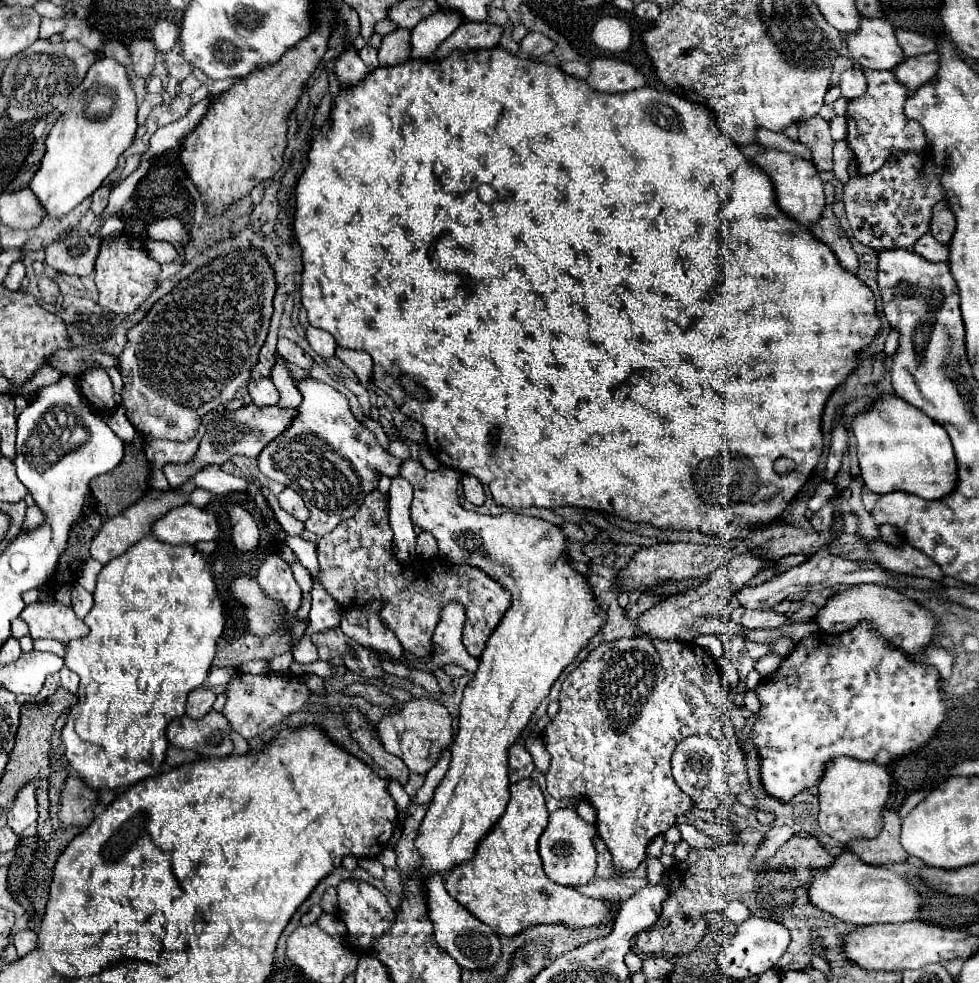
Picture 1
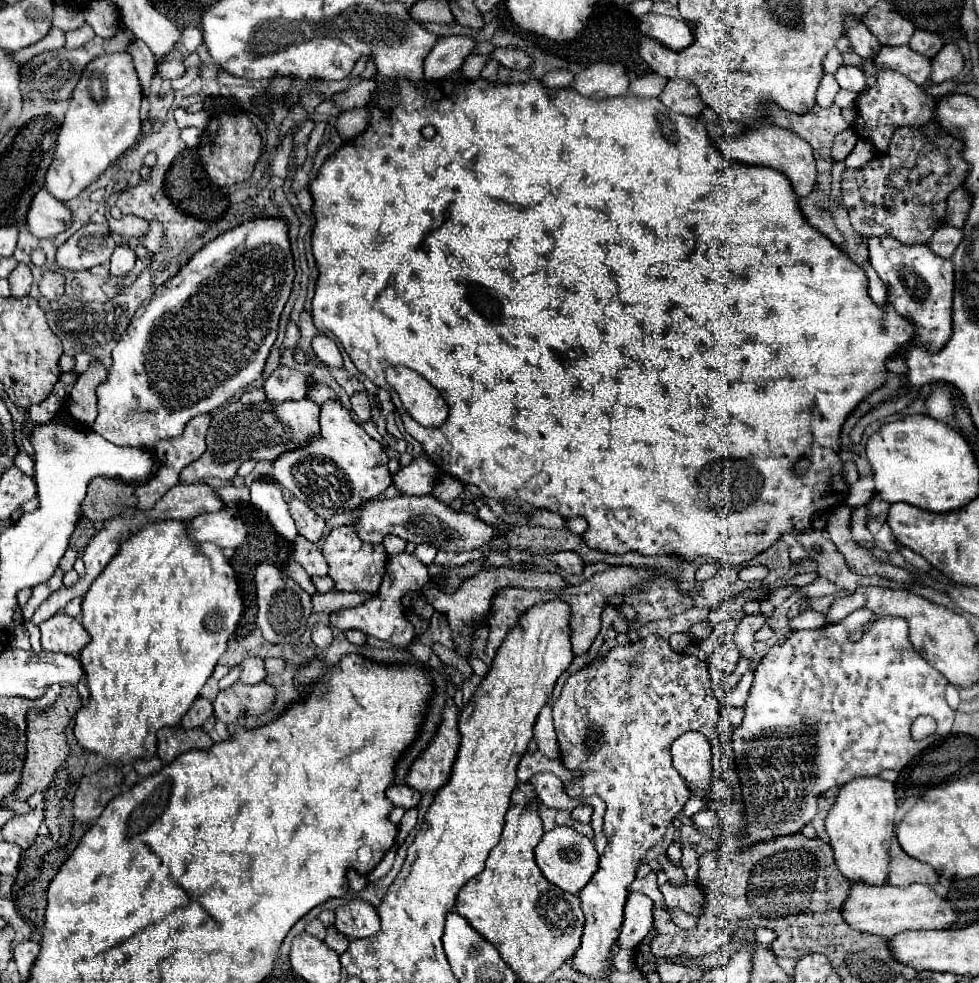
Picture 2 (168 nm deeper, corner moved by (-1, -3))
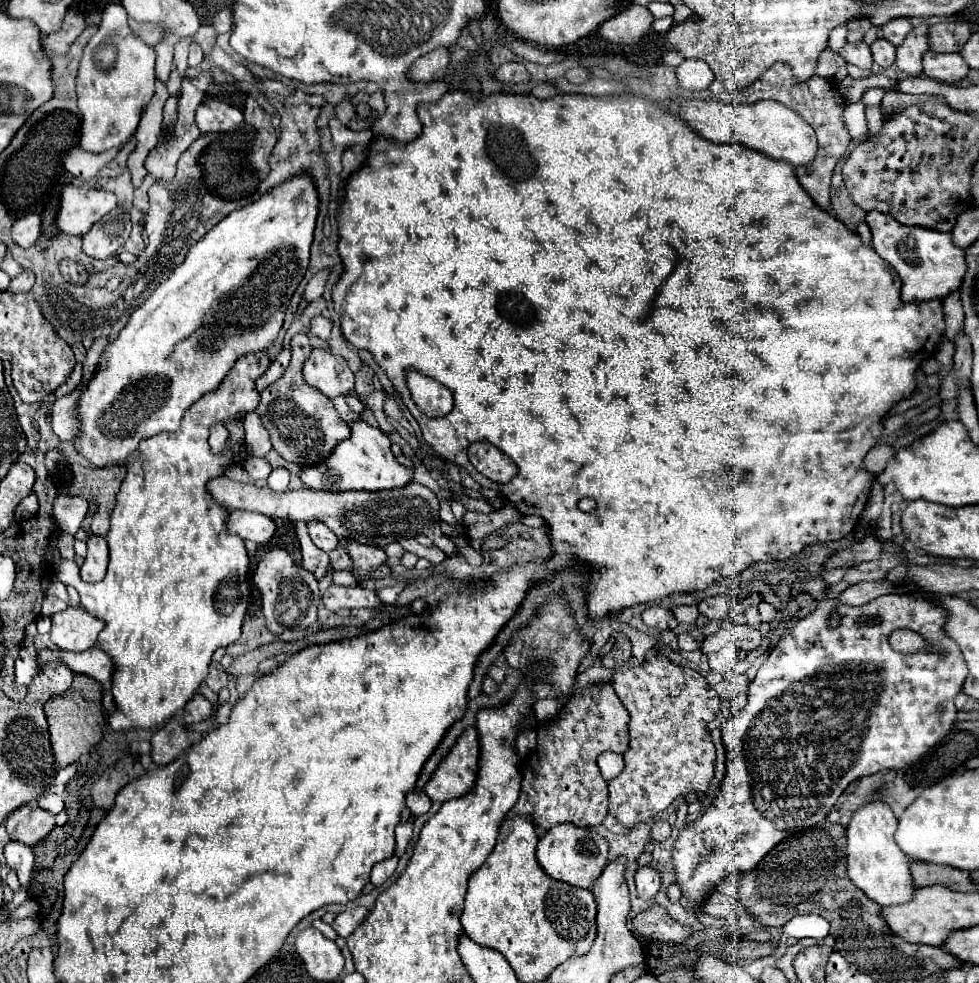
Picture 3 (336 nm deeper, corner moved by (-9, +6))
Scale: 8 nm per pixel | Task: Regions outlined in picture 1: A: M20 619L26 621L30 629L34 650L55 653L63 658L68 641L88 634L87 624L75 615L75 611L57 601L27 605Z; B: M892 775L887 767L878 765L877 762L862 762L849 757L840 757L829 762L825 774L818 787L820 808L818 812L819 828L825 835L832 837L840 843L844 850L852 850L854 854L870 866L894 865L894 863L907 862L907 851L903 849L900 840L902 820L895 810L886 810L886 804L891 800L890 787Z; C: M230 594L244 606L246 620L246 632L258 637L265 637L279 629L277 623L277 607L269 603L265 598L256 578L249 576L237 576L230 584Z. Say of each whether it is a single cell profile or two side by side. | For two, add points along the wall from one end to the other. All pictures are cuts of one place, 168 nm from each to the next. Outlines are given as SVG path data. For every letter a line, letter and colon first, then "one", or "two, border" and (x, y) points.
A: two, border (34, 640), (53, 639), (65, 644)
B: two, border (885, 809), (880, 832), (872, 838), (855, 839), (849, 845), (850, 849)
C: one

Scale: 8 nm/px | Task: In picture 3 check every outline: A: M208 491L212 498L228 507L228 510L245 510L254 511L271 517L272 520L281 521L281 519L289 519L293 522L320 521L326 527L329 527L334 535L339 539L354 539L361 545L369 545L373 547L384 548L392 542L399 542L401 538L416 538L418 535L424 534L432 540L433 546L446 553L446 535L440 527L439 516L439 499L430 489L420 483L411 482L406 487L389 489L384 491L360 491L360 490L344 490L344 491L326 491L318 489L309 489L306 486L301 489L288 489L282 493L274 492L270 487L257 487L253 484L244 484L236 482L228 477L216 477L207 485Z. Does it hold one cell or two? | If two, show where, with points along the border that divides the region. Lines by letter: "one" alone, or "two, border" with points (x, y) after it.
A: one

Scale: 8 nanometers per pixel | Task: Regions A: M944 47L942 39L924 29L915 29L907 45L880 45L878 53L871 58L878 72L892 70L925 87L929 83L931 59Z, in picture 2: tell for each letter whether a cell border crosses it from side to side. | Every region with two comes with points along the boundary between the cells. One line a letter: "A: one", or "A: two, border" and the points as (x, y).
A: two, border (907, 44), (916, 52), (930, 59)

